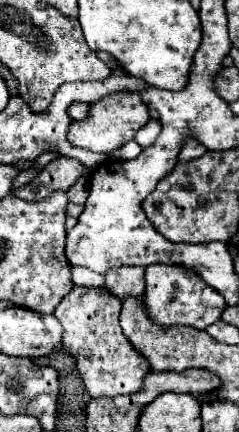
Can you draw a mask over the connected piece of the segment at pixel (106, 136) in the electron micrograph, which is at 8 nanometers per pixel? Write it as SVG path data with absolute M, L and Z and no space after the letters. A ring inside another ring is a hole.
M120 90L114 94L108 94L100 98L98 102L90 104L86 120L72 122L68 130L68 142L76 148L84 148L90 152L100 152L100 154L112 154L116 148L122 144L130 142L136 132L150 120L148 106L142 102L140 94L130 92L130 90Z

